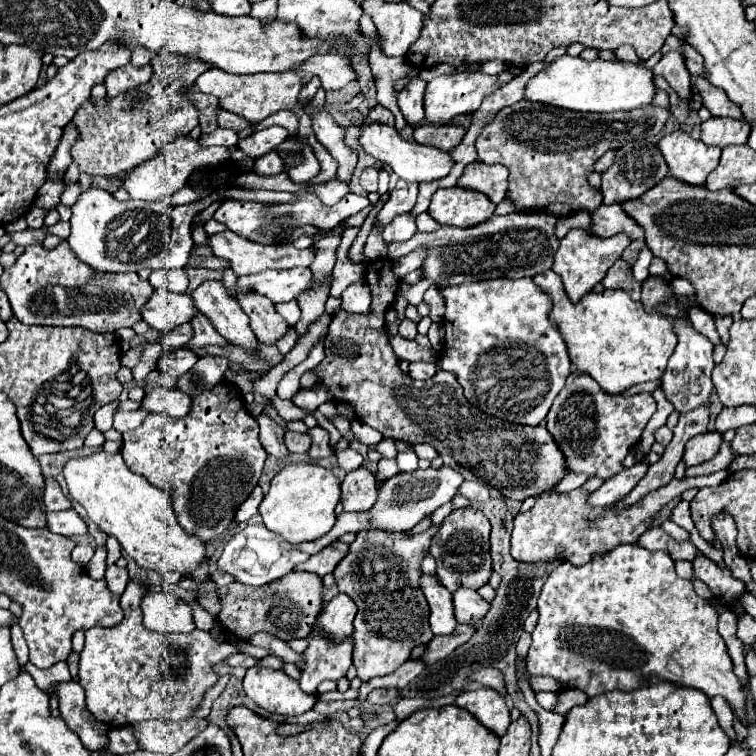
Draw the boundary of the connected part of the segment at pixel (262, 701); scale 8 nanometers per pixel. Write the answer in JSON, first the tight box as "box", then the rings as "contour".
{"box":[244,668,316,716],"contour":[[[250,668],[244,676],[246,696],[268,712],[282,716],[298,716],[312,710],[316,696],[300,690],[298,682],[286,676],[282,670]]]}

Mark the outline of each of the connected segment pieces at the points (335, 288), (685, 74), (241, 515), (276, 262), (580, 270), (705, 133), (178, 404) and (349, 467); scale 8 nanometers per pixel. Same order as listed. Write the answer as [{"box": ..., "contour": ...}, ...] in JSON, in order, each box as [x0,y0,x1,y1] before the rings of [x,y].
[{"box":[329,228,366,297],"contour":[[[346,228],[342,234],[341,244],[336,252],[336,264],[333,269],[333,282],[329,294],[340,297],[342,292],[352,283],[365,276],[366,266],[351,262],[347,257],[352,242],[356,240],[360,228]]]},{"box":[652,52,690,100],"contour":[[[668,52],[662,56],[662,60],[654,66],[652,70],[654,74],[660,74],[666,78],[666,82],[670,84],[672,90],[676,90],[676,94],[682,98],[682,100],[688,100],[690,98],[690,72],[684,64],[684,56],[682,52]]]},{"box":[234,486,262,524],"contour":[[[256,486],[252,490],[252,494],[248,496],[248,500],[244,504],[240,504],[240,508],[236,510],[236,516],[234,516],[234,522],[242,524],[242,522],[248,522],[252,516],[258,514],[258,506],[262,502],[262,488]]]},{"box":[208,232,314,276],"contour":[[[222,232],[222,234],[208,236],[208,246],[212,248],[212,252],[216,256],[230,260],[231,267],[237,276],[253,274],[267,269],[288,269],[294,268],[294,266],[310,266],[314,260],[314,250],[312,248],[296,250],[292,244],[264,246],[264,244],[256,244],[256,242],[244,240],[238,234],[234,234],[234,232]]]},{"box":[552,230,632,302],"contour":[[[570,230],[562,240],[560,248],[554,256],[552,270],[562,278],[564,290],[572,302],[578,302],[584,294],[588,294],[610,270],[610,266],[622,256],[626,246],[632,242],[630,236],[626,234],[616,234],[614,238],[596,238],[584,230]]]},{"box":[702,118,750,148],"contour":[[[710,118],[702,122],[702,142],[706,146],[724,148],[728,144],[746,144],[750,124],[732,118]]]},{"box":[140,386,190,418],"contour":[[[154,386],[146,392],[140,408],[146,412],[162,412],[174,418],[184,418],[190,410],[190,396],[176,388]]]},{"box":[336,448,364,472],"contour":[[[346,448],[346,450],[338,452],[338,454],[336,454],[336,458],[338,458],[340,468],[344,468],[346,472],[352,472],[352,470],[360,468],[360,466],[362,466],[362,462],[364,462],[364,456],[362,456],[360,452],[352,450],[352,448]]]}]

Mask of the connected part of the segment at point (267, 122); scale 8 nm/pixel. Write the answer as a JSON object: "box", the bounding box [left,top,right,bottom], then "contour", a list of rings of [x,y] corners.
{"box":[252,110,299,136],"contour":[[[282,110],[264,119],[262,122],[252,125],[254,132],[263,130],[272,125],[282,126],[288,130],[293,130],[293,136],[298,132],[299,121],[297,116],[287,110]]]}

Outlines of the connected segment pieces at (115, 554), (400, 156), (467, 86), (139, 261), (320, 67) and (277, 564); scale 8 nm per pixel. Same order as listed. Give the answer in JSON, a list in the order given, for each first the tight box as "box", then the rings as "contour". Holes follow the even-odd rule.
[{"box":[106,536,120,564],"contour":[[[114,536],[106,538],[106,548],[108,548],[108,564],[114,564],[120,558],[120,544]]]},{"box":[360,124,454,182],"contour":[[[368,124],[368,126],[360,126],[362,136],[360,136],[360,144],[362,148],[378,158],[380,162],[388,164],[402,180],[408,182],[434,182],[434,180],[442,180],[450,174],[450,168],[454,166],[454,160],[448,152],[442,152],[440,148],[434,146],[424,146],[418,142],[406,142],[400,138],[400,134],[396,132],[396,128],[390,128],[386,124]]]},{"box":[424,70,514,124],"contour":[[[504,70],[502,74],[488,75],[482,72],[456,72],[456,74],[448,74],[448,76],[438,76],[434,80],[430,80],[426,84],[424,90],[424,112],[426,112],[426,120],[432,124],[448,124],[454,116],[458,114],[472,114],[474,110],[478,110],[478,106],[482,104],[482,100],[492,94],[494,90],[500,88],[500,84],[510,82],[514,76]]]},{"box":[66,187,296,272],"contour":[[[231,187],[210,192],[198,202],[186,206],[164,206],[160,202],[118,202],[110,192],[90,188],[80,194],[72,206],[70,236],[66,238],[70,250],[96,272],[140,272],[142,268],[184,268],[194,246],[190,236],[192,218],[217,200],[254,201],[275,204],[292,202],[296,195],[288,192],[248,191]]]},{"box":[300,54,358,90],"contour":[[[338,54],[312,56],[300,66],[300,70],[316,74],[322,80],[324,90],[340,90],[346,84],[358,80],[358,72],[352,68],[350,58]]]},{"box":[218,524,308,586],"contour":[[[254,524],[254,526],[246,526],[242,528],[224,548],[222,558],[218,560],[218,568],[232,574],[238,582],[242,584],[250,584],[250,586],[262,586],[268,582],[274,582],[282,576],[286,576],[288,572],[292,572],[292,568],[298,562],[308,560],[306,552],[300,552],[294,544],[286,542],[280,534],[270,532],[264,524]],[[242,540],[250,540],[250,552],[248,546]]]}]

